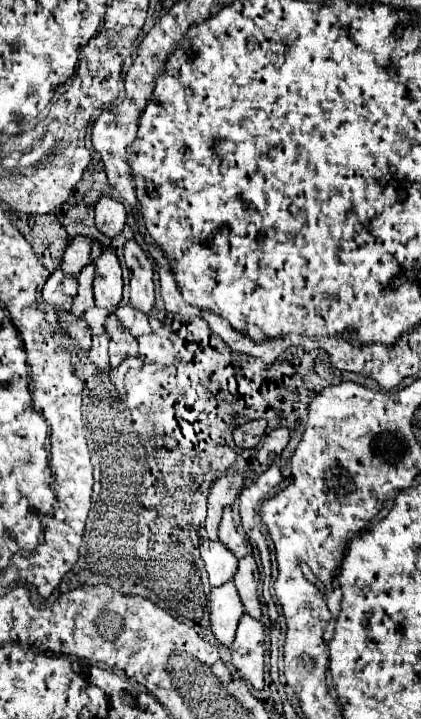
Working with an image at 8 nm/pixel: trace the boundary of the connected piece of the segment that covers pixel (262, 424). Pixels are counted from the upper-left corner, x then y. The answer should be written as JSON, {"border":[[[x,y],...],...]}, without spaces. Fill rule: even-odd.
{"border":[[[258,418],[258,420],[250,420],[242,426],[238,426],[234,430],[234,442],[236,446],[240,448],[256,448],[260,446],[262,438],[264,438],[264,432],[266,432],[266,420],[264,418]]]}

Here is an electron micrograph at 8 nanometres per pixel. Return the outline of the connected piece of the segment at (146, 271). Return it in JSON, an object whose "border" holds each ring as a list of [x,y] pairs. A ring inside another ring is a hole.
{"border":[[[136,240],[124,244],[124,260],[130,270],[130,304],[142,312],[150,312],[154,306],[154,264]]]}

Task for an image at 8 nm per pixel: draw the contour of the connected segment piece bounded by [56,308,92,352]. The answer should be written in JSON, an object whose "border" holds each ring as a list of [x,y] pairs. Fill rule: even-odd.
{"border":[[[58,308],[56,314],[58,314],[58,322],[60,322],[62,330],[66,330],[72,338],[76,338],[78,344],[80,344],[80,348],[82,348],[84,352],[88,352],[88,348],[90,348],[90,344],[92,344],[88,322],[86,322],[82,316],[80,316],[80,318],[78,318],[78,316],[72,316],[72,312],[66,310],[66,308]]]}

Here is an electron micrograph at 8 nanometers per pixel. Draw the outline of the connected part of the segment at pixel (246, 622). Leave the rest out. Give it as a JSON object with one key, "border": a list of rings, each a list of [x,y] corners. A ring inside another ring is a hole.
{"border":[[[244,614],[236,638],[230,646],[232,662],[240,674],[256,688],[264,688],[264,622]]]}

